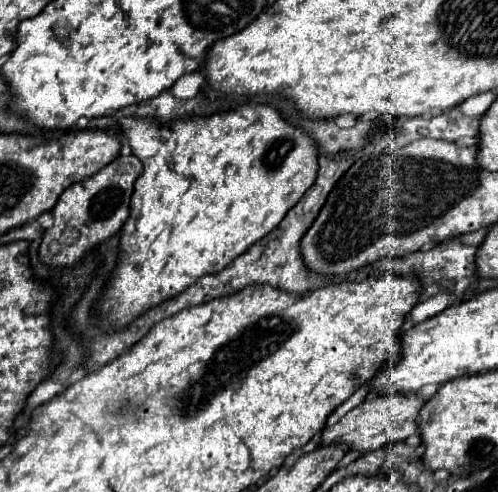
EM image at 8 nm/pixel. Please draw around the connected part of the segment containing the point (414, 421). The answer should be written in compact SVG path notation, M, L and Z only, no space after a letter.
M392 392L392 394L376 394L370 400L364 400L356 408L352 408L340 422L334 426L324 428L322 432L322 444L346 444L350 450L358 452L372 452L384 444L394 444L400 440L406 440L408 436L418 432L418 418L420 408L426 404L424 398L420 398L416 392Z

